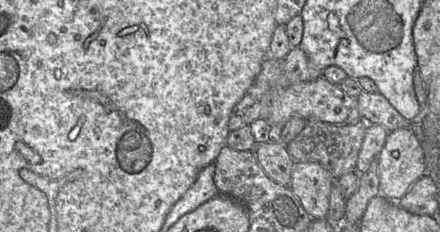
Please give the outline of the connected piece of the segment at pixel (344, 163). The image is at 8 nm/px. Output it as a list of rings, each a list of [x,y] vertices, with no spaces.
[[[306,120],[305,127],[292,141],[286,144],[286,149],[295,162],[318,163],[334,179],[339,179],[356,169],[367,125],[364,120],[358,120],[351,124],[330,124],[317,120]]]

